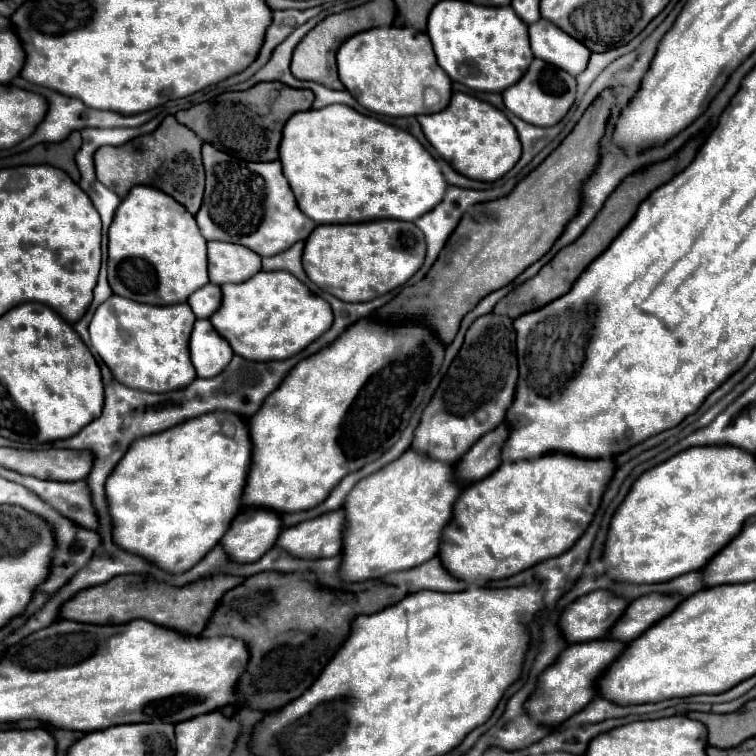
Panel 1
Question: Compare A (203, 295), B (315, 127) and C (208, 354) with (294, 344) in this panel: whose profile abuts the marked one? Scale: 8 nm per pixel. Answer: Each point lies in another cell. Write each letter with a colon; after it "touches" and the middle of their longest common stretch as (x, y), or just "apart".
A: touches (220, 304)
B: apart
C: touches (221, 335)

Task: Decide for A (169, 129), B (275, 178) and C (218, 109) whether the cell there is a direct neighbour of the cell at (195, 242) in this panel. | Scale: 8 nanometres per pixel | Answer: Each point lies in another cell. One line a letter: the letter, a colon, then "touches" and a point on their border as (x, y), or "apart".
A: touches (164, 193)
B: touches (198, 228)
C: apart

